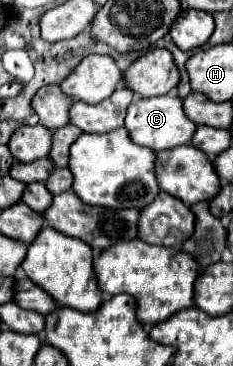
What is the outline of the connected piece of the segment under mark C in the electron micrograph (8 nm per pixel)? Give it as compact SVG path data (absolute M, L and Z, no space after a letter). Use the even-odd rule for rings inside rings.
M155 96L155 98L133 100L133 104L127 108L125 126L135 144L149 146L153 150L171 150L181 144L187 144L197 130L197 124L193 124L187 118L183 110L183 98L179 96Z

